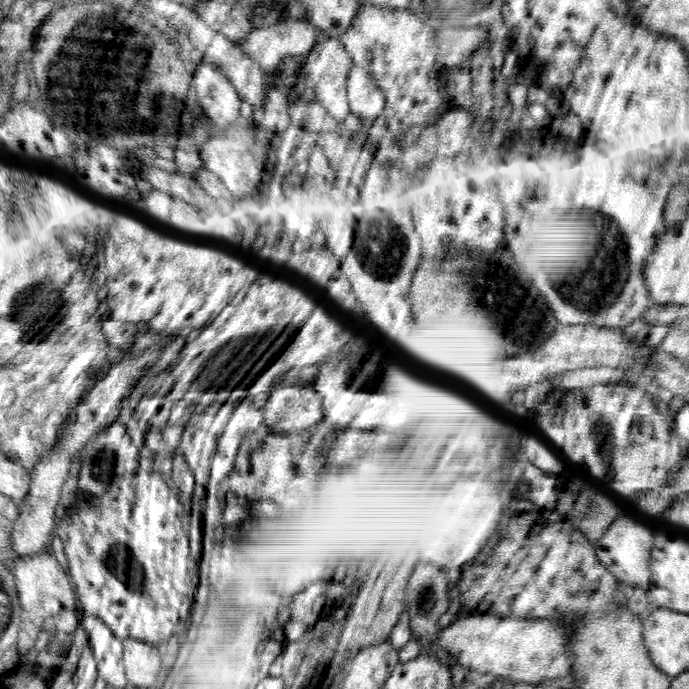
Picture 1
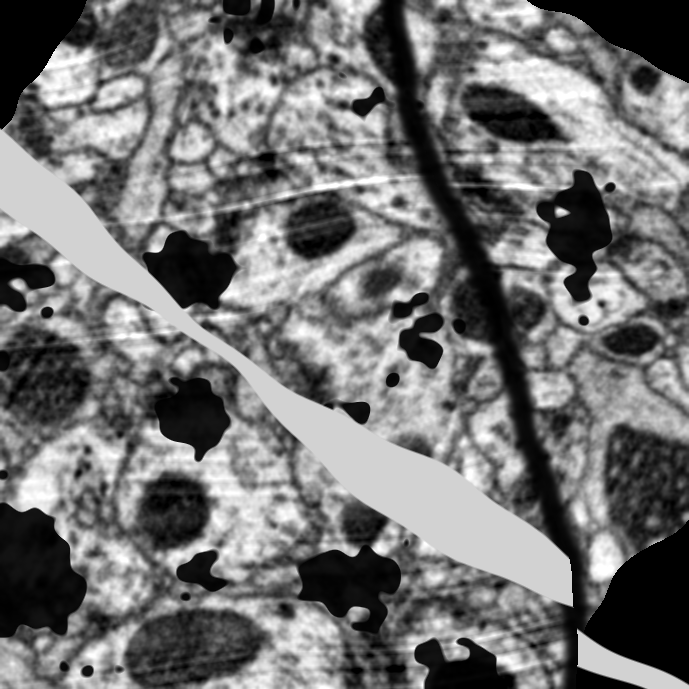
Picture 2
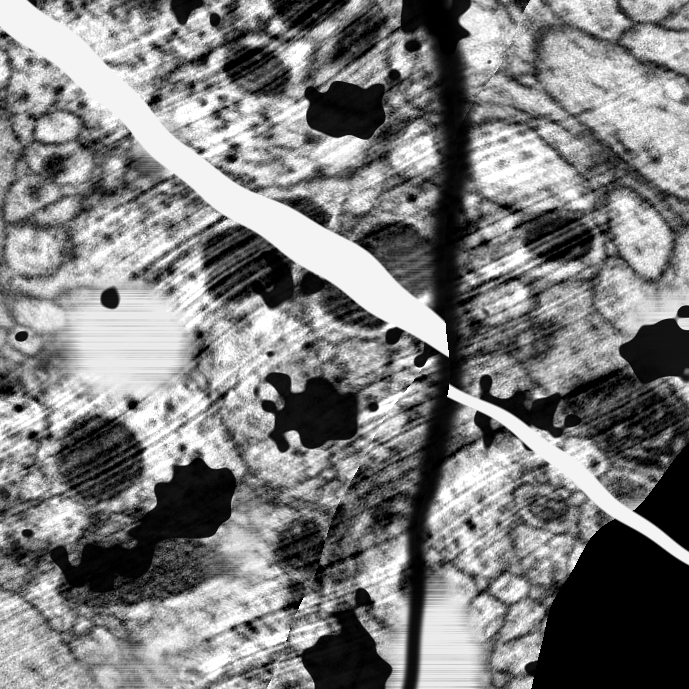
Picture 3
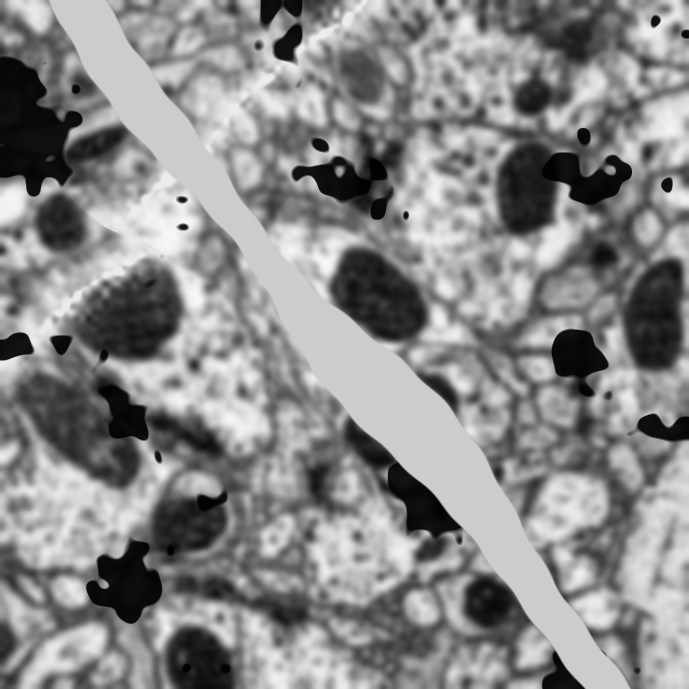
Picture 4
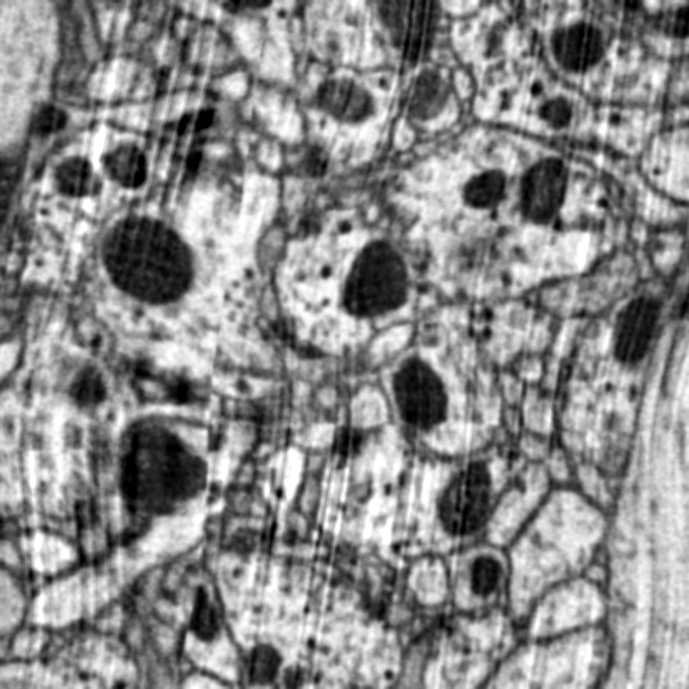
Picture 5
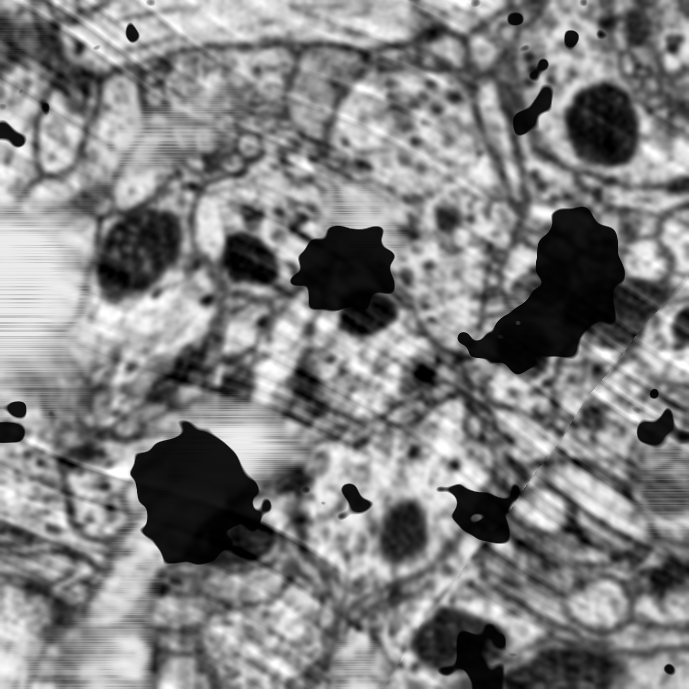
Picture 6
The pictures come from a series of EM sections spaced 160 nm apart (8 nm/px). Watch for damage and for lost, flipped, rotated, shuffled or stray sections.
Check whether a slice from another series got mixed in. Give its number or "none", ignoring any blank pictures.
none

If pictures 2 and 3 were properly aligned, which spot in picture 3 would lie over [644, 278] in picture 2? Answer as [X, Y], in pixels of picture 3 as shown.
[566, 162]

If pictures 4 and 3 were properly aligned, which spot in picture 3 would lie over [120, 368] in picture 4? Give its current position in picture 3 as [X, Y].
[134, 496]

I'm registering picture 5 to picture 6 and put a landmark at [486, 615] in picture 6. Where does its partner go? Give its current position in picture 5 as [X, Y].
[107, 156]

